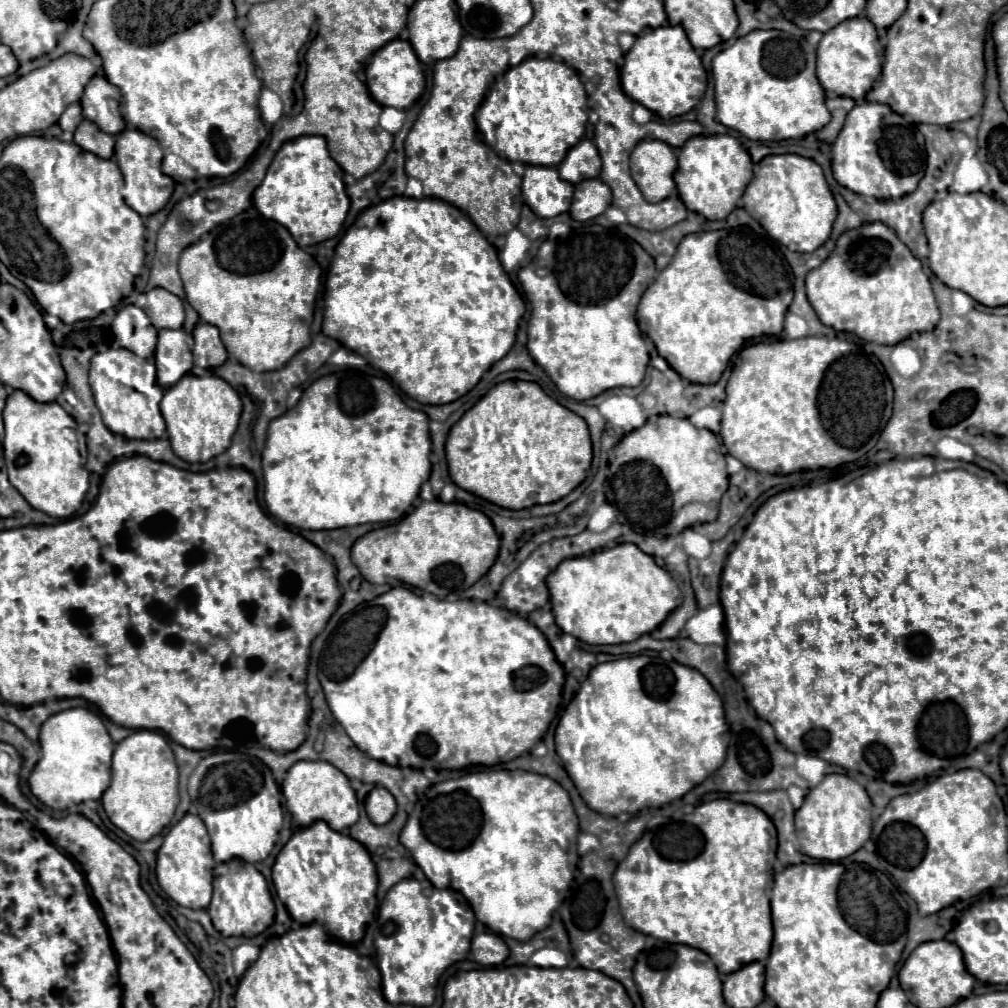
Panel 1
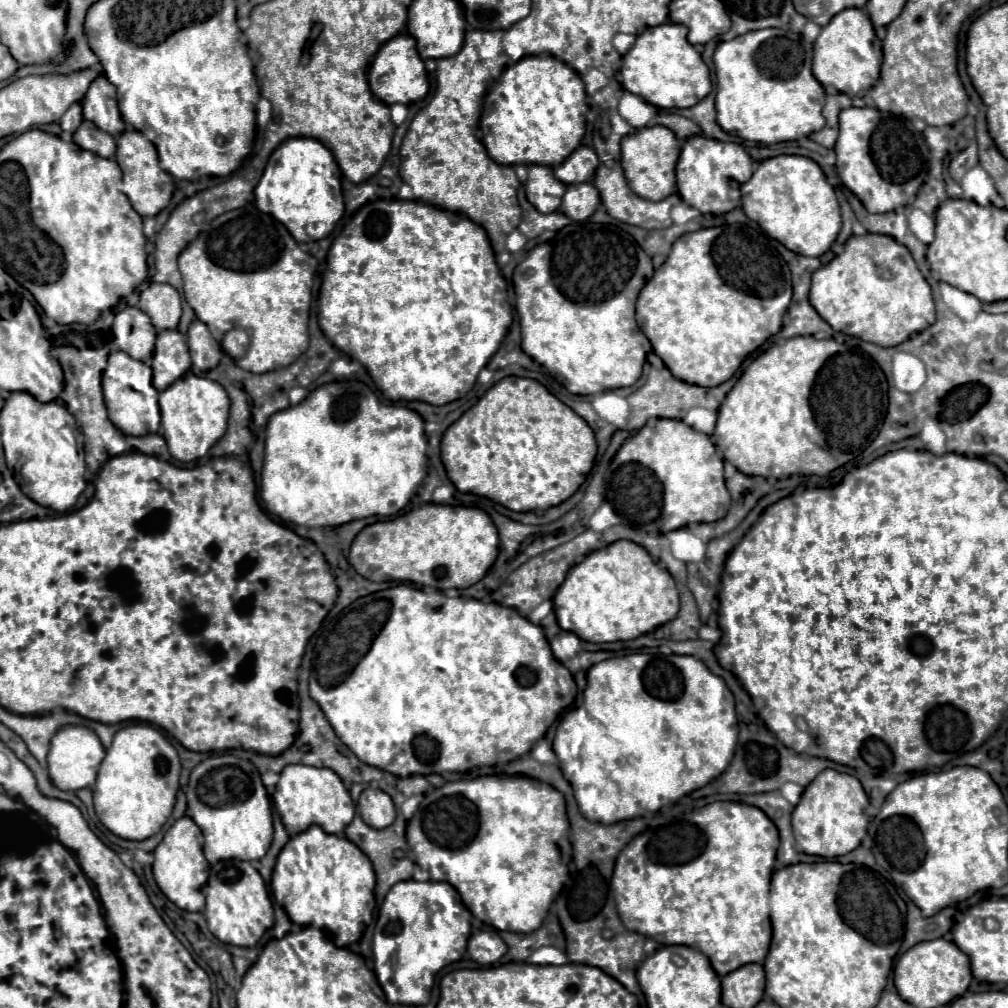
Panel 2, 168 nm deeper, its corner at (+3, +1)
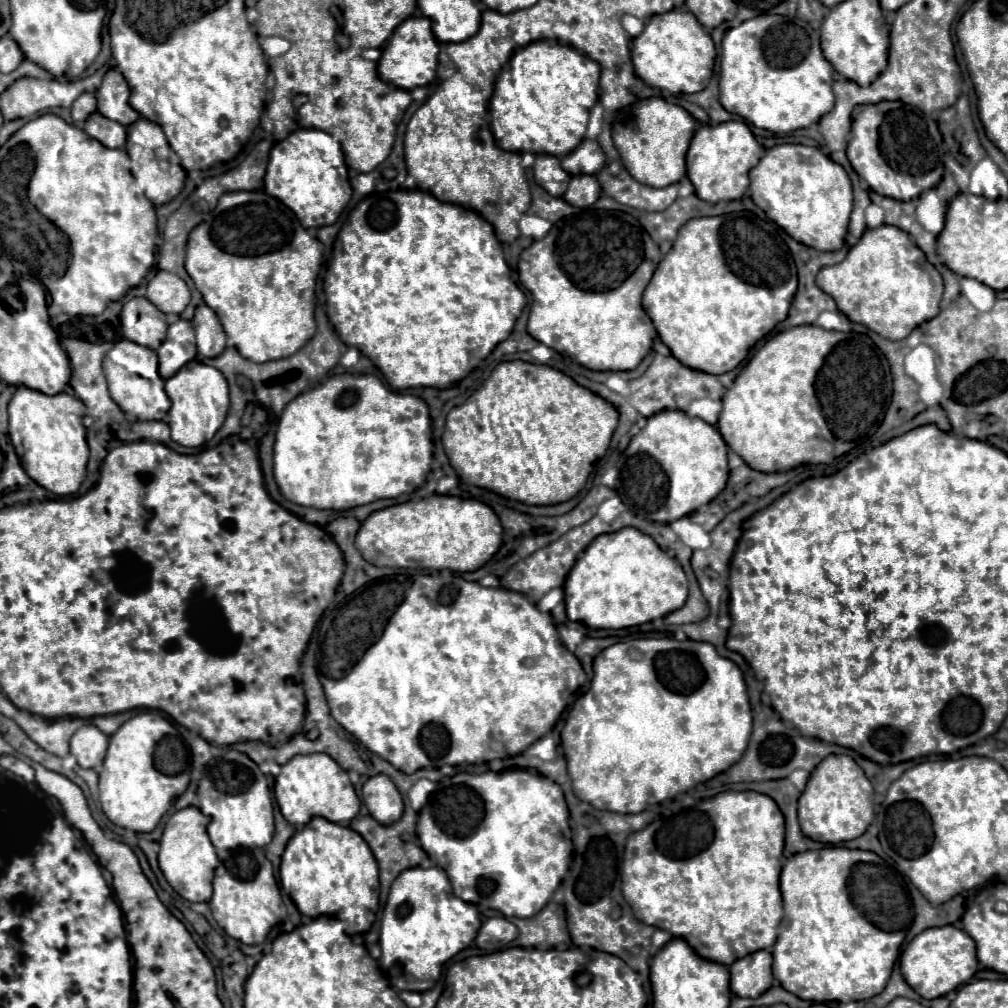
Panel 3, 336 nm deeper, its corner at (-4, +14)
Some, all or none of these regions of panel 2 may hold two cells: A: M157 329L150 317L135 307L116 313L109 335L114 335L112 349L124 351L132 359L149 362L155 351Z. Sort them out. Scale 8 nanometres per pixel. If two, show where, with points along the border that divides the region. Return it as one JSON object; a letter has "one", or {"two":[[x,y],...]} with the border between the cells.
{"A":"one"}

